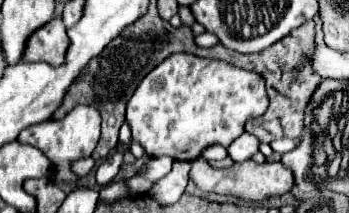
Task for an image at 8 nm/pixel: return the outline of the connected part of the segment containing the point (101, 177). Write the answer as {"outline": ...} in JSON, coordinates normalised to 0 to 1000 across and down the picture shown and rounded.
{"outline":[[[344,681],[315,746],[292,756],[292,765],[275,784],[275,850],[281,850],[287,869],[309,869],[315,850],[327,850],[344,775],[350,775],[350,756],[355,756],[355,718],[361,718],[361,700]]]}

